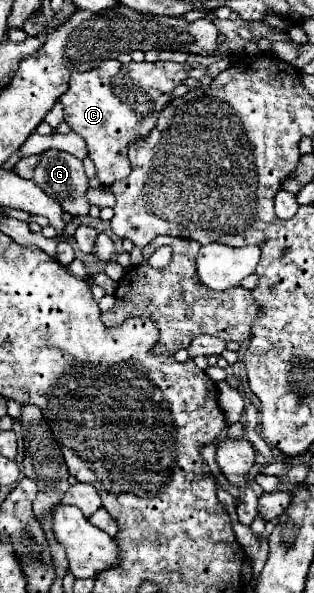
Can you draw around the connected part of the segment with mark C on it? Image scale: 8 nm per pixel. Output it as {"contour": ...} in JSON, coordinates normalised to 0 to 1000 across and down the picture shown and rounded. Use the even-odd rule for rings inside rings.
{"contour":[[[350,99],[274,123],[229,123],[217,153],[191,164],[191,174],[204,180],[204,204],[223,207],[229,221],[274,238],[280,265],[299,272],[306,298],[318,302],[325,312],[350,315],[363,305],[389,305],[414,295],[420,282],[408,272],[408,245],[420,245],[452,231],[471,231],[490,221],[510,187],[541,174],[554,147],[599,130],[599,120],[605,120],[599,106],[541,106],[541,103],[382,106],[369,99]]]}

